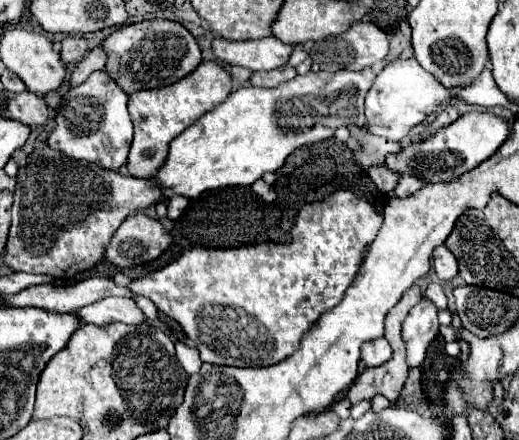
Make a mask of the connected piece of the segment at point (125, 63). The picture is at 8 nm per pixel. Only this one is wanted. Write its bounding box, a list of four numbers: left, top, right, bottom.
[101,18,201,96]

